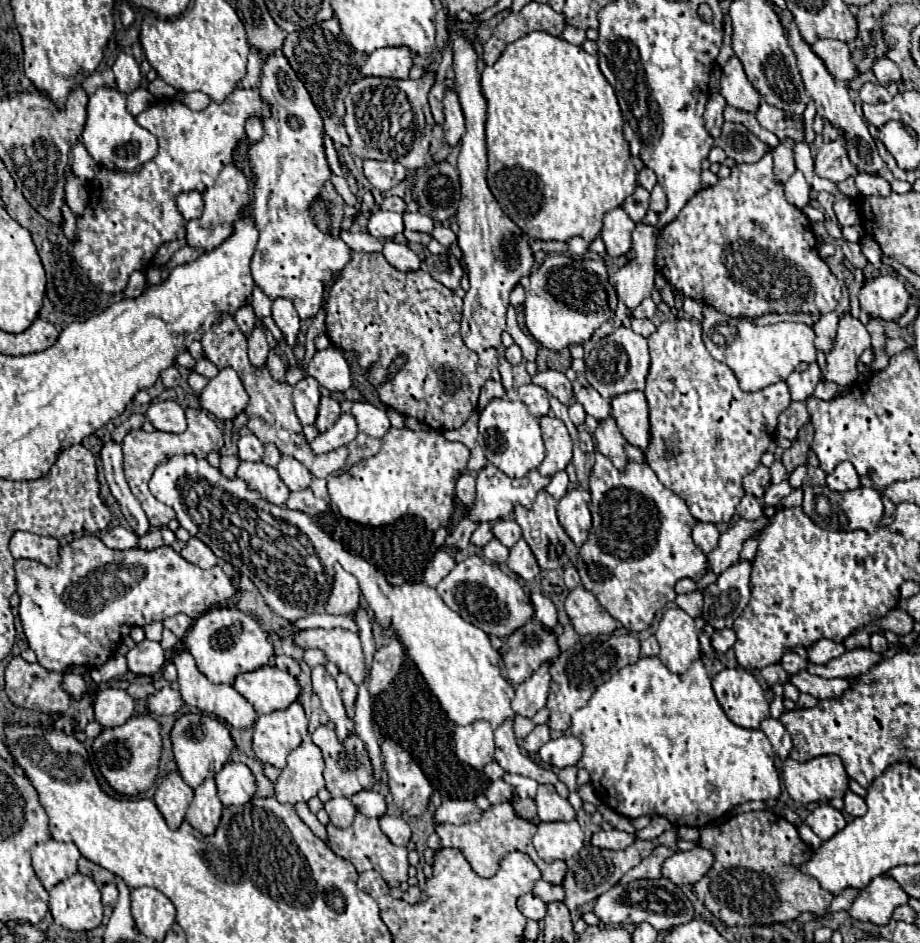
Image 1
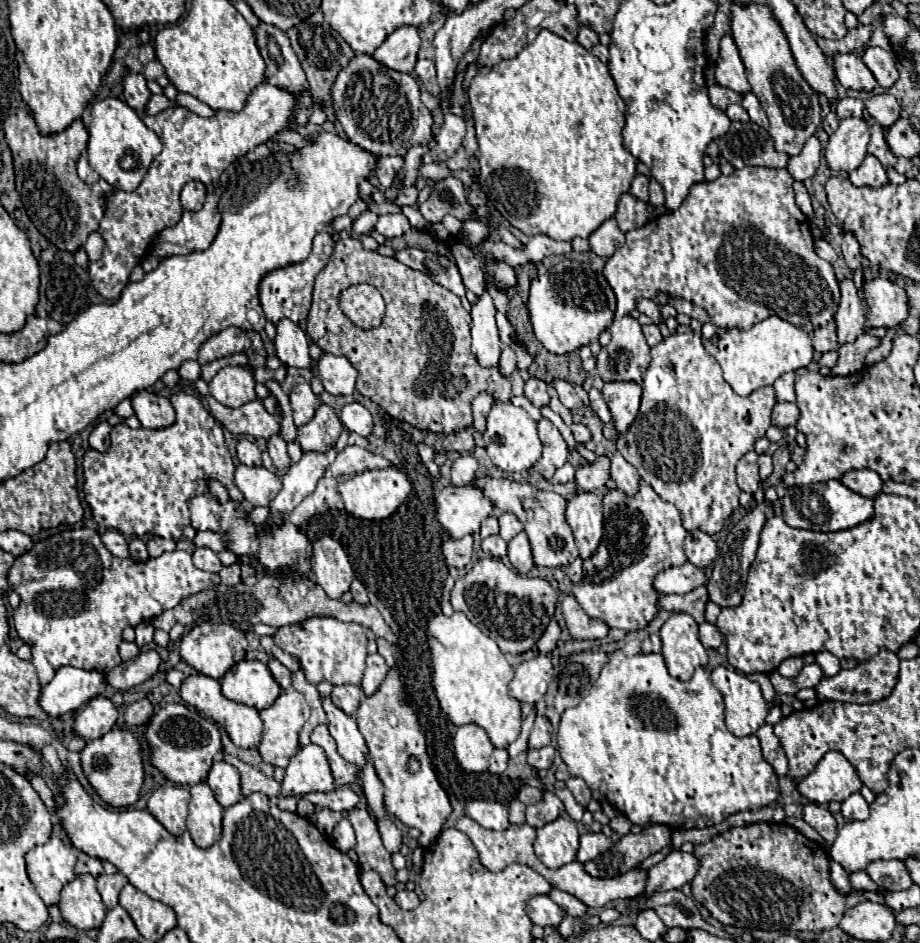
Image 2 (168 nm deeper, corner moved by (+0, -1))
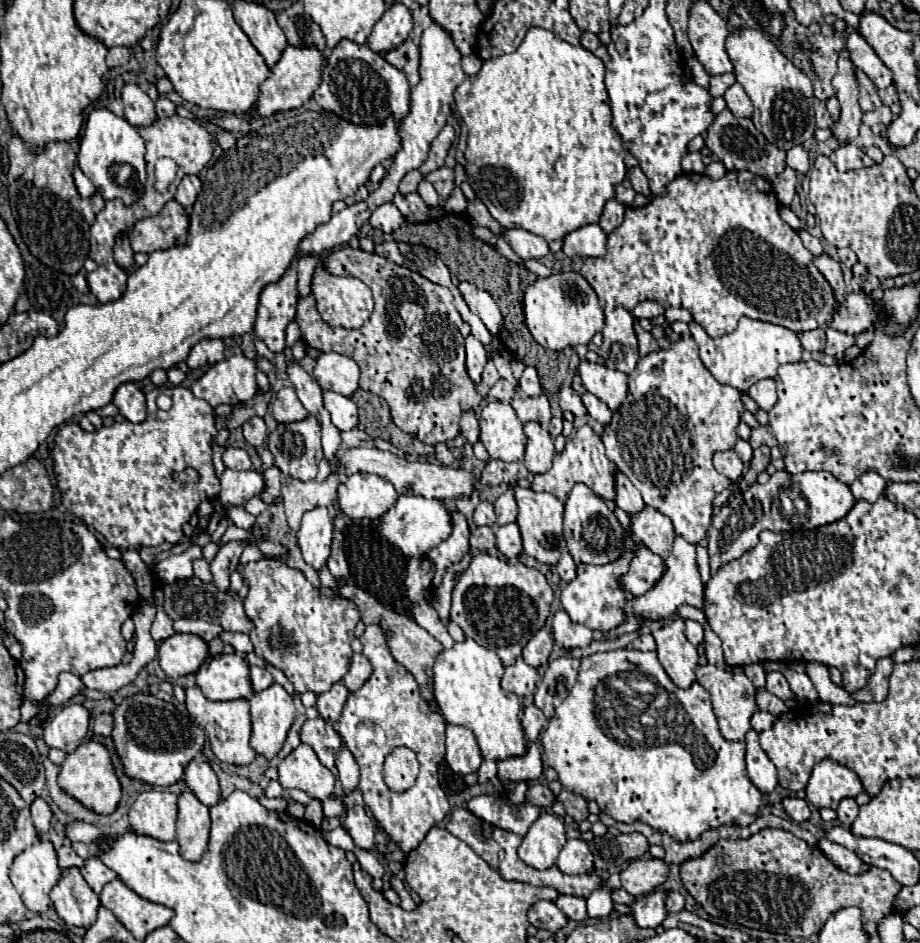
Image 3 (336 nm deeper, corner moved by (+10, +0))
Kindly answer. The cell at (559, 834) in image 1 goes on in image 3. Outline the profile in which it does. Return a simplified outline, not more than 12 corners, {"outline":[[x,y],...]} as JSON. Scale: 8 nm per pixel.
{"outline":[[542,812],[518,856],[536,870],[556,864],[566,844],[564,822]]}

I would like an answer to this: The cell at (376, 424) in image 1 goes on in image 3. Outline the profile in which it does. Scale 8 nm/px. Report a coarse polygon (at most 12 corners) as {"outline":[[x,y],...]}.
{"outline":[[324,392],[324,408],[338,430],[358,424],[352,398]]}

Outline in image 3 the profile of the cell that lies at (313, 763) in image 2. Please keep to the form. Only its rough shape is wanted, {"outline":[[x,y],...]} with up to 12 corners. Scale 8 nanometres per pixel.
{"outline":[[308,744],[278,764],[284,788],[326,800],[334,774]]}

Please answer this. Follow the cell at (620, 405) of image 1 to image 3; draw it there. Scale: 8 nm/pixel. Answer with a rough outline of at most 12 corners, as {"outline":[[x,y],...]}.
{"outline":[[580,360],[586,390],[616,410],[626,400],[624,372]]}

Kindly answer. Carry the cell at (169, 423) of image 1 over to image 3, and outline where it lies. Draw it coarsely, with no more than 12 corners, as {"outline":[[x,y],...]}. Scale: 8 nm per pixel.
{"outline":[[120,384],[112,404],[130,422],[146,418],[144,394]]}

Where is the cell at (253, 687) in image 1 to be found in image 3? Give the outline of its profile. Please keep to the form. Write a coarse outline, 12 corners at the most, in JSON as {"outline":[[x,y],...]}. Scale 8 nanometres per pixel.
{"outline":[[238,654],[208,658],[196,684],[208,700],[250,698]]}

